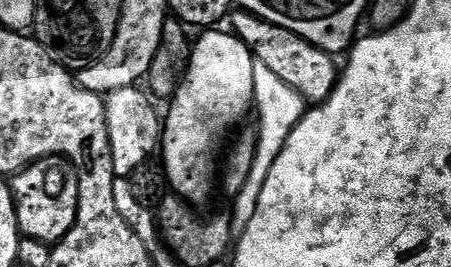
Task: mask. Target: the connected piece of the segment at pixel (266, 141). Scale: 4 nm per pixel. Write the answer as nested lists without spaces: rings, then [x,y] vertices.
[[[255,61],[253,108],[256,113],[258,109],[256,160],[252,163],[252,172],[244,182],[244,188],[232,198],[234,213],[232,212],[230,217],[230,227],[238,235],[244,231],[244,227],[248,227],[252,215],[256,215],[256,207],[260,203],[260,191],[264,191],[264,179],[268,179],[268,175],[272,171],[272,163],[276,163],[276,155],[280,155],[280,151],[284,151],[284,147],[288,143],[288,135],[292,135],[296,123],[300,123],[300,119],[306,116],[308,103],[299,93],[292,91],[292,87],[288,87],[288,83],[284,83],[284,79],[272,75],[272,71],[268,71],[268,67],[264,67],[264,63]]]

